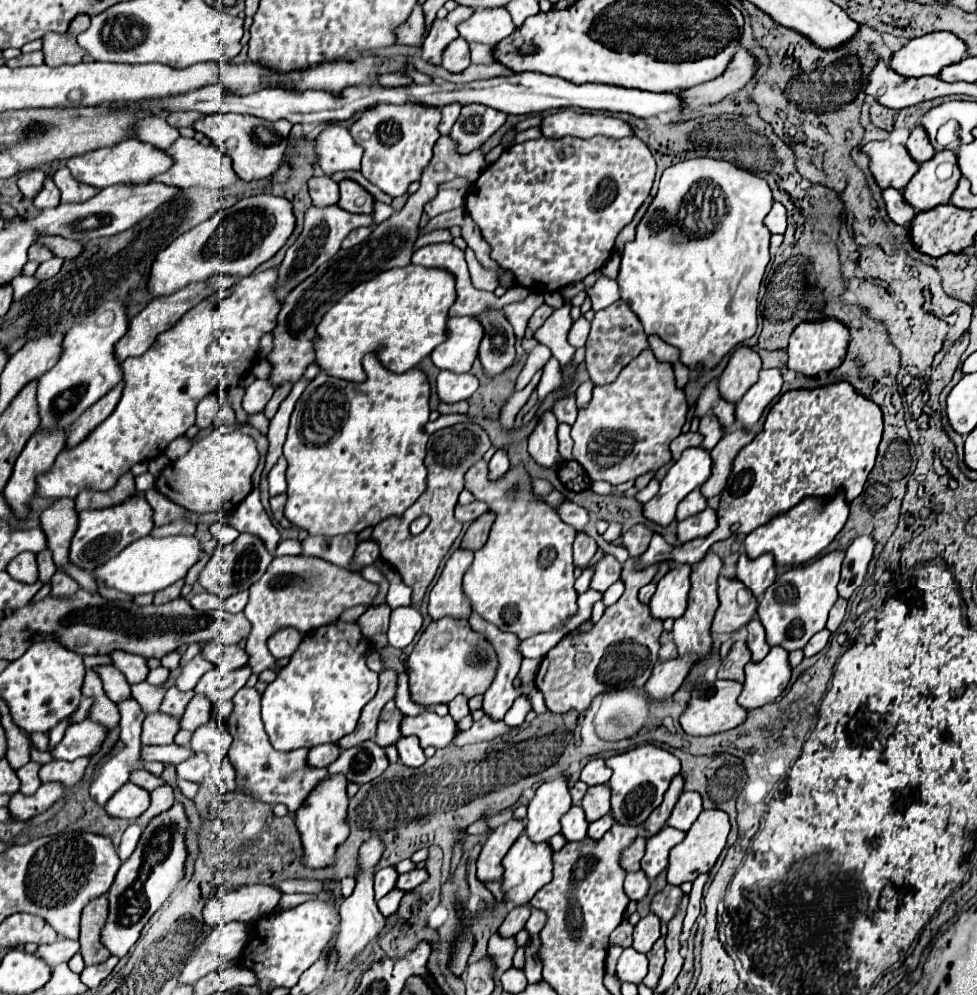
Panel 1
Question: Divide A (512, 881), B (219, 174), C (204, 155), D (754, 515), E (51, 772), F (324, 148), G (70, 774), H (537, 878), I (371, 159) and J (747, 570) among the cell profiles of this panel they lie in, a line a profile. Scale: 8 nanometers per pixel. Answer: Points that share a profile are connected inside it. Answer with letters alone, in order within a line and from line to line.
A H
B C
D
E G
F
I
J

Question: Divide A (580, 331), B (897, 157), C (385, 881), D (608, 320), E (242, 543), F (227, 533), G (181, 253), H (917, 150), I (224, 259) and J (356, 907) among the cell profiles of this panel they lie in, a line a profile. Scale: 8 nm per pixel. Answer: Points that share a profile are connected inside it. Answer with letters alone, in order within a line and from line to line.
A
B
C
D
E
F
G I
H
J

